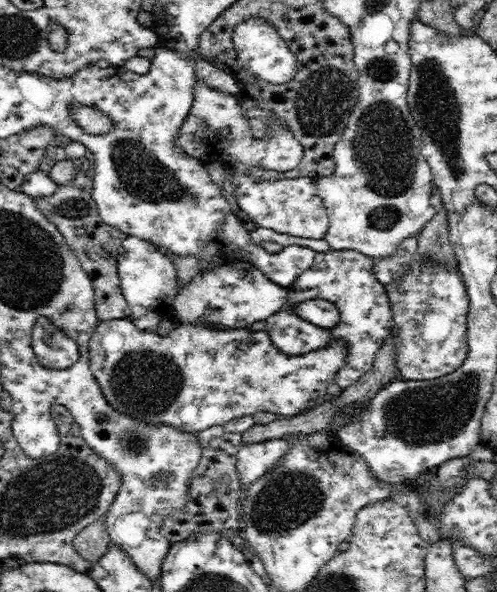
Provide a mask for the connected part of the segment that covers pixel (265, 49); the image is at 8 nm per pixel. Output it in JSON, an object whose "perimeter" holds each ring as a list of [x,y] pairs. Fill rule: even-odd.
{"perimeter":[[[247,17],[235,27],[232,34],[238,65],[241,71],[248,72],[248,79],[255,77],[275,86],[281,86],[294,79],[298,71],[297,60],[286,41],[268,21],[263,21],[260,17]]]}

